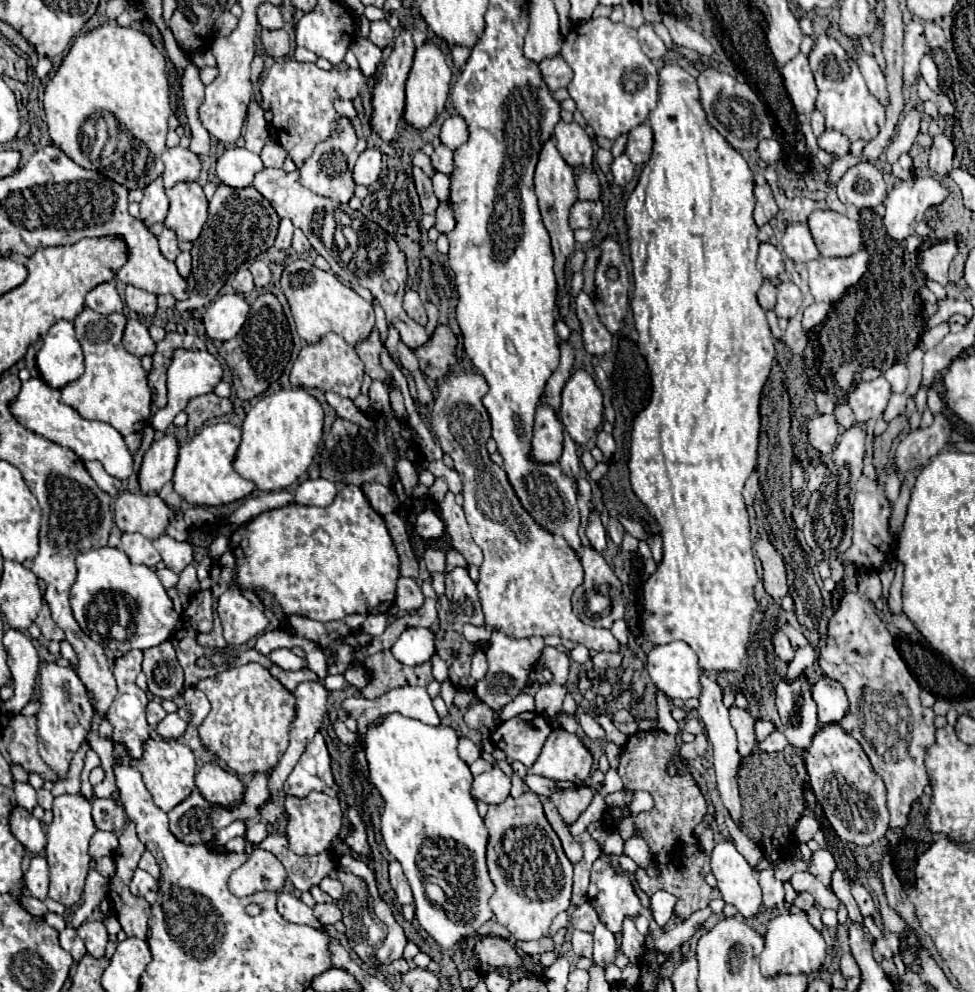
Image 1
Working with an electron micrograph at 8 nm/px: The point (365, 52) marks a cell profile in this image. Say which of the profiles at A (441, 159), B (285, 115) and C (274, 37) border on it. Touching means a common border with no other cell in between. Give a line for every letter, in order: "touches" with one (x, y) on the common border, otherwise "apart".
A: apart
B: touches (361, 72)
C: apart

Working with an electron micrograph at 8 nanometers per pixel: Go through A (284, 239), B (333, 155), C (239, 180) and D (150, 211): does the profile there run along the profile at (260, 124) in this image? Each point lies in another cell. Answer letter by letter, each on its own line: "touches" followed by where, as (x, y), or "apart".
A: apart
B: apart
C: touches (251, 151)
D: apart

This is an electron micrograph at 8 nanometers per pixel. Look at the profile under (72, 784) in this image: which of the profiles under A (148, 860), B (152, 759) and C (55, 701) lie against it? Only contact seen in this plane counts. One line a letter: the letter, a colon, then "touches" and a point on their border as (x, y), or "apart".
A: apart
B: apart
C: touches (71, 759)

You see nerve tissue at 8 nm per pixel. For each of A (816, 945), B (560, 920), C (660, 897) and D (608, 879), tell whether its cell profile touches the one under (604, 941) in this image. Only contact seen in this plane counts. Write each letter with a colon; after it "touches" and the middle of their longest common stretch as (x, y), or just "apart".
A: apart
B: apart
C: apart
D: touches (607, 927)

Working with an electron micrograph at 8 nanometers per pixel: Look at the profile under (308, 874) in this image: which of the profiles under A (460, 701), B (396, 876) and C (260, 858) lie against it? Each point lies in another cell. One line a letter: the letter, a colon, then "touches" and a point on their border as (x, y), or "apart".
A: apart
B: apart
C: touches (275, 857)

